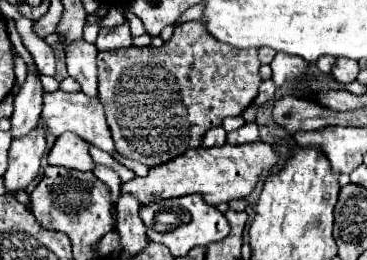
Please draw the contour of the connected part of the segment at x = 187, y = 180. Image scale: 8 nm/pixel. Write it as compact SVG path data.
M247 143L247 145L223 145L223 147L197 147L189 149L185 155L171 159L159 167L149 169L147 177L135 177L133 181L121 183L121 193L131 193L141 205L153 201L153 197L171 199L183 197L191 193L199 193L205 197L209 205L229 203L233 199L247 197L261 175L269 173L271 167L277 163L279 153L269 143Z

